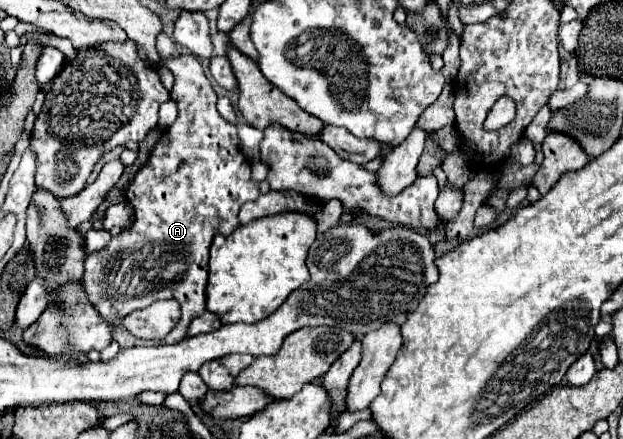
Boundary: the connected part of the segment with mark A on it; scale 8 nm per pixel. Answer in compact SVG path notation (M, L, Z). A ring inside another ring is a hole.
M193 55L161 57L161 59L159 59L159 65L171 69L171 73L175 75L175 85L173 85L173 89L171 89L171 99L177 103L179 117L177 117L177 121L165 131L165 135L161 137L161 141L153 147L149 161L139 169L139 173L135 175L133 183L131 183L131 185L127 187L127 191L125 191L125 197L127 197L127 201L131 203L133 213L135 213L133 225L127 227L127 229L123 229L117 237L113 237L111 243L109 243L109 247L105 247L103 251L87 255L87 259L85 259L83 285L87 287L87 297L91 299L91 303L95 303L97 311L99 311L105 319L117 319L117 317L129 315L131 311L149 307L151 303L155 303L155 301L159 301L159 299L177 299L179 305L181 305L181 313L183 313L183 315L181 315L181 321L177 323L177 327L175 327L163 341L159 341L159 343L163 343L163 345L165 345L165 343L169 345L169 343L179 343L181 339L185 339L191 321L193 321L195 317L207 313L207 293L205 293L205 291L207 291L207 279L209 279L209 247L211 247L211 241L213 241L213 237L215 237L217 233L231 233L235 227L239 227L239 219L237 219L239 207L241 207L243 203L253 201L253 199L259 197L259 185L251 181L251 165L249 165L249 161L245 159L245 155L241 153L239 137L237 137L237 125L225 121L225 119L219 115L219 111L217 111L217 95L215 95L215 91L213 91L213 87L211 87L211 83L209 83L209 79L207 79L205 73L203 73L203 67L201 67L199 59L193 57ZM141 271L155 271L155 273L147 279L147 289L145 289L145 279L143 279L143 289L141 289Z

